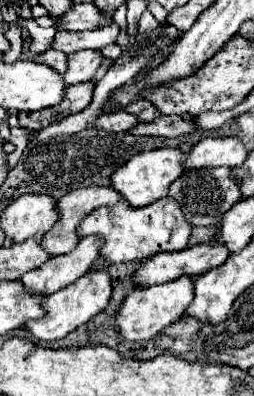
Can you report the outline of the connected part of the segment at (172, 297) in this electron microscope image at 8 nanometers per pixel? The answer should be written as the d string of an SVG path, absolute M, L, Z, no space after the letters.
M183 276L179 280L167 282L167 284L157 284L157 286L149 286L149 288L135 288L121 304L119 312L117 312L117 326L121 336L125 336L131 342L137 340L151 340L155 334L159 334L163 328L171 326L173 322L177 322L187 306L193 300L193 276Z

